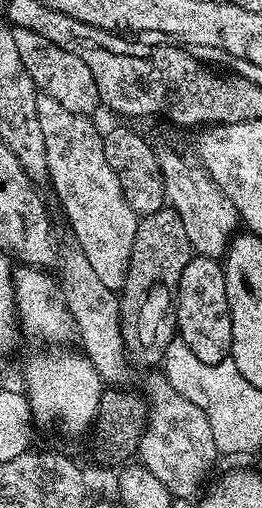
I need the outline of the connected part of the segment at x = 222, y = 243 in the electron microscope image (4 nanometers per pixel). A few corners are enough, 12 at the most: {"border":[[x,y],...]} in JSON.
{"border":[[157,149],[165,200],[194,254],[224,258],[231,199],[192,156]]}

